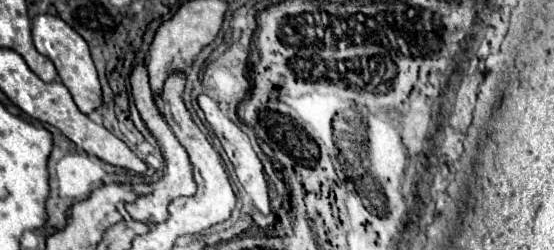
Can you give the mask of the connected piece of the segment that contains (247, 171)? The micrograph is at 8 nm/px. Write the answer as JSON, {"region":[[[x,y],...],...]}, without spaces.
{"region":[[[198,95],[198,105],[200,105],[200,109],[204,111],[206,121],[208,121],[208,125],[212,127],[214,135],[220,139],[220,143],[222,143],[228,159],[232,161],[234,171],[236,171],[236,177],[238,177],[238,181],[242,183],[244,191],[246,191],[246,193],[250,195],[250,199],[254,201],[256,209],[258,209],[262,215],[268,215],[268,213],[270,213],[270,203],[268,203],[268,183],[266,183],[266,177],[264,177],[264,167],[262,167],[260,159],[256,157],[248,135],[246,135],[240,127],[236,127],[236,125],[220,111],[218,103],[216,103],[214,99],[210,99],[208,95]]]}

